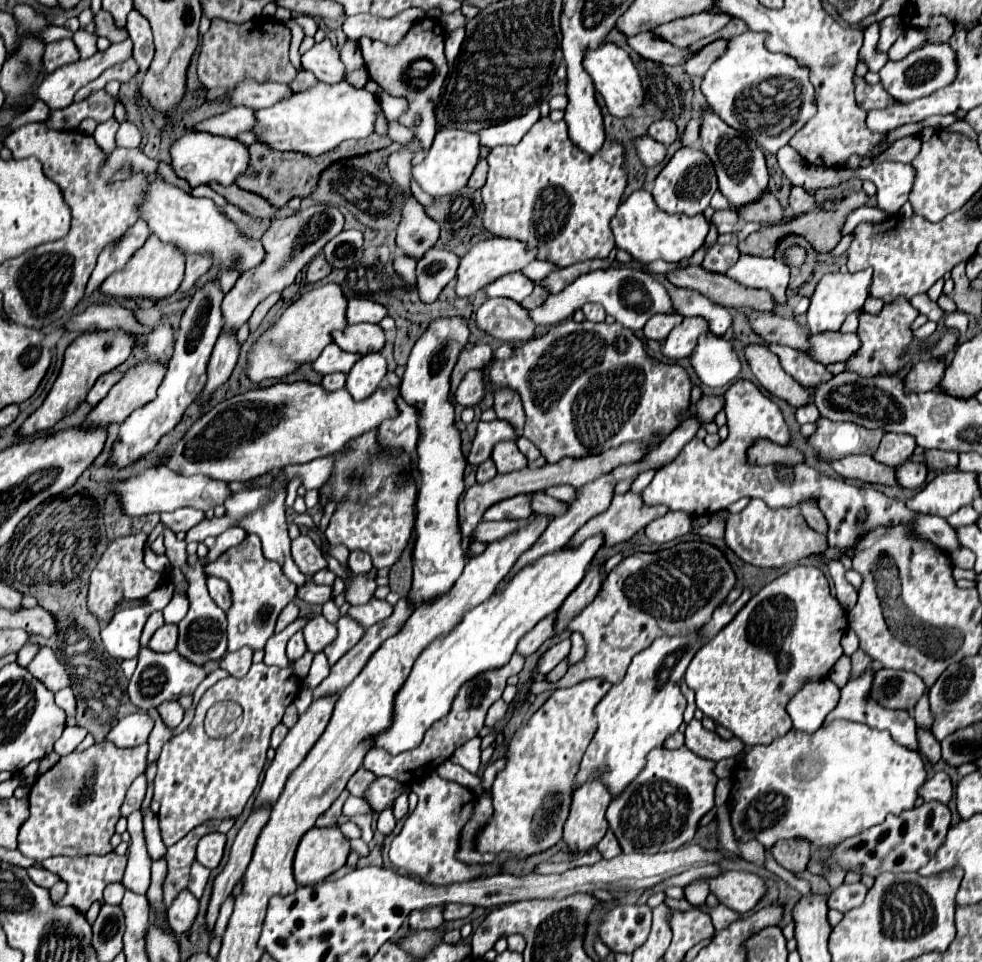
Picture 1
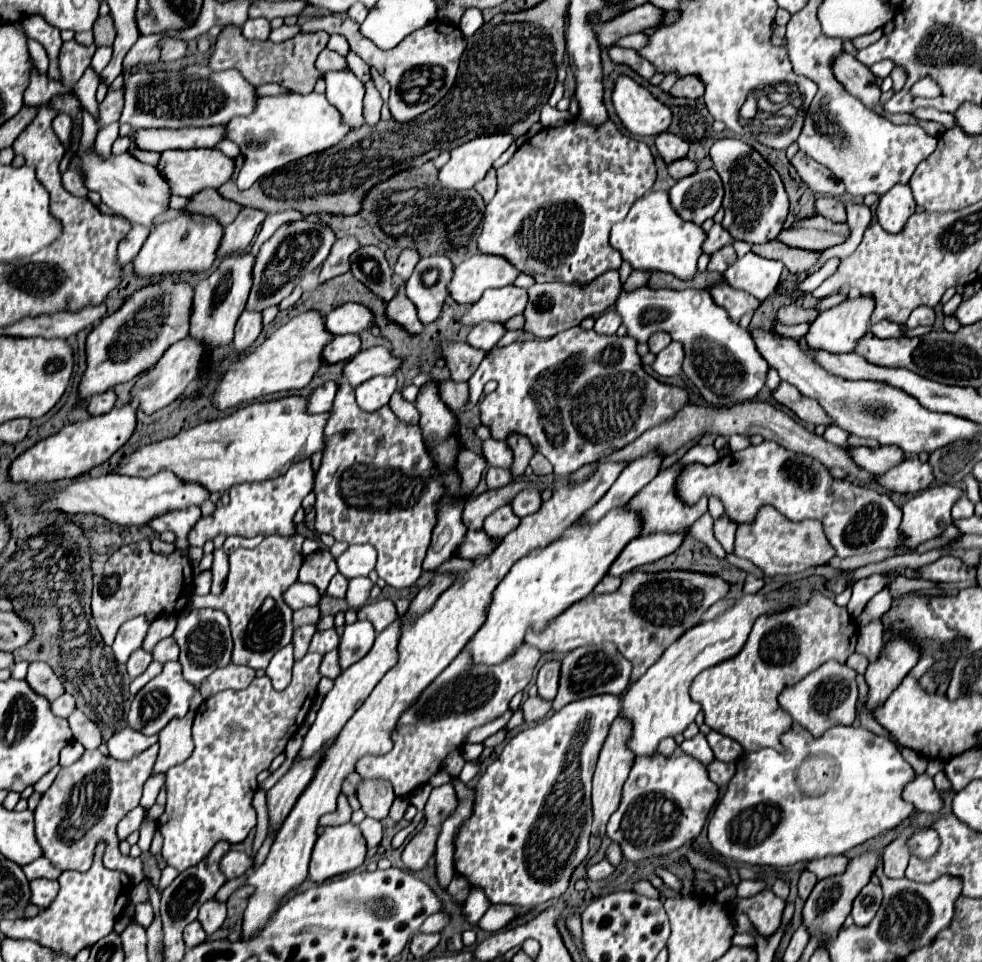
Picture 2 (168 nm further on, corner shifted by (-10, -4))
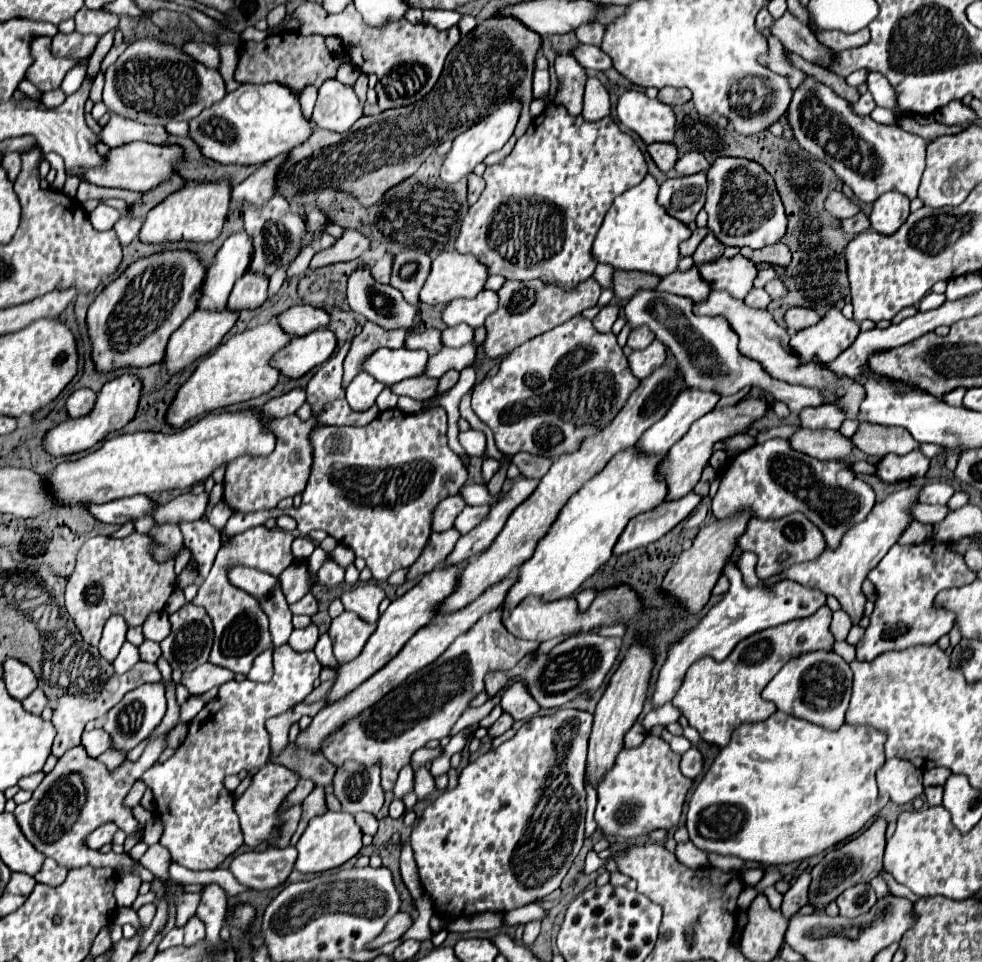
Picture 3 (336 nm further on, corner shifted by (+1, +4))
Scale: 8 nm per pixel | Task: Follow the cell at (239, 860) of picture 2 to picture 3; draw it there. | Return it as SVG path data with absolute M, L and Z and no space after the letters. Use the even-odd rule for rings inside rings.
M289 844L287 848L267 848L251 850L231 858L229 872L247 888L269 890L283 884L297 858L297 848Z

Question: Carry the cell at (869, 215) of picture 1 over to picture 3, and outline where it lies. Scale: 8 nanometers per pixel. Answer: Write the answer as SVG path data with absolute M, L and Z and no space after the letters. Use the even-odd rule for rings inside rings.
M772 267L761 268L758 271L753 286L756 288L764 288L766 283L772 281L774 278L776 278L776 275L774 274Z

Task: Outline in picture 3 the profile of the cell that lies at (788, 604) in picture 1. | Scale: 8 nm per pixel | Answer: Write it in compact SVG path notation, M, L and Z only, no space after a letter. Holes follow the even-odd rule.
M823 606L819 612L805 616L803 620L791 620L775 628L765 628L751 638L747 636L723 662L717 662L711 656L697 660L687 670L683 684L673 698L673 704L681 710L681 714L689 720L689 726L693 726L705 742L723 748L731 740L735 728L741 724L763 722L775 714L775 704L763 700L761 690L789 660L813 650L833 648L835 638L829 632L829 624L831 610L829 606Z

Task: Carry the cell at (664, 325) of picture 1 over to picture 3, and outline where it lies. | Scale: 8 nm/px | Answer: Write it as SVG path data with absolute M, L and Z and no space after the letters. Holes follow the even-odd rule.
M639 326L639 328L631 330L627 344L629 344L633 350L643 350L643 348L647 348L653 340L655 340L655 334L653 334L649 328Z

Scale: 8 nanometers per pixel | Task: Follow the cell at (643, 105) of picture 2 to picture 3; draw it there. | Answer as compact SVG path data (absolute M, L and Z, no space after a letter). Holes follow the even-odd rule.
M623 92L617 100L617 116L621 124L639 134L645 144L673 142L675 114L671 106L647 98L645 92Z

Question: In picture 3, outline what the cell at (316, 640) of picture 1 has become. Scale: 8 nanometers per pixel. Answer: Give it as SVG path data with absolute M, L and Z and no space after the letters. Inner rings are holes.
M311 624L303 630L293 630L293 634L289 638L289 646L297 652L305 652L305 650L313 650L317 640L319 640L319 628L315 624Z

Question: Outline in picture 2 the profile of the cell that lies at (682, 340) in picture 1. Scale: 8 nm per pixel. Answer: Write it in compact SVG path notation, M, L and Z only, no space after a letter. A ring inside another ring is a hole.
M674 342L666 346L660 354L656 354L652 370L664 378L680 374L682 372L682 346Z

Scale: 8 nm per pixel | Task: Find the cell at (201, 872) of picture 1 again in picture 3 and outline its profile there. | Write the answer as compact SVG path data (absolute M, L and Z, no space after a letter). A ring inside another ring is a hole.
M189 918L189 922L185 924L185 946L191 946L195 944L197 940L205 938L205 928L203 928L203 922L199 918Z

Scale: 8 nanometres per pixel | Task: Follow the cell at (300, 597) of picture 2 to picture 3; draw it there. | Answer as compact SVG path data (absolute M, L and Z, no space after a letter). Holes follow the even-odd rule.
M237 566L237 568L231 568L231 584L235 584L237 588L243 588L245 592L257 596L257 598L263 598L263 596L269 596L271 588L275 588L279 584L279 580L267 572L259 572L259 570L253 570L253 568L243 568L243 566Z

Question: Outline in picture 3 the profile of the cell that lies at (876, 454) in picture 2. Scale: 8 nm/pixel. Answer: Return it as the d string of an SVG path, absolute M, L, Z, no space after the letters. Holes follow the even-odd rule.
M801 428L789 440L795 450L819 460L845 460L855 450L853 440L843 436L839 430Z

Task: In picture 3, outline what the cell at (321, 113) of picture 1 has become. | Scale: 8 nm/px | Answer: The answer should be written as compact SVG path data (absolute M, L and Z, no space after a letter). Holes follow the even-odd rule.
M241 84L229 92L219 104L203 110L189 122L191 138L201 146L201 152L221 164L263 164L279 154L291 152L303 144L311 132L313 122L303 116L299 92L291 92L285 84Z

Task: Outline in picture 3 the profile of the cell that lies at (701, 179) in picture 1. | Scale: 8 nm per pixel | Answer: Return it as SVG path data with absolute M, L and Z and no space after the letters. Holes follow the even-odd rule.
M705 172L689 174L663 182L657 202L667 210L667 214L689 224L703 208L705 192L707 192Z

